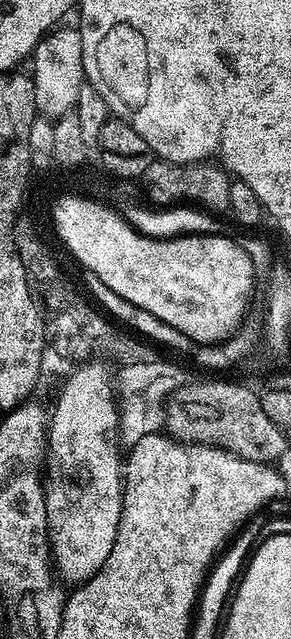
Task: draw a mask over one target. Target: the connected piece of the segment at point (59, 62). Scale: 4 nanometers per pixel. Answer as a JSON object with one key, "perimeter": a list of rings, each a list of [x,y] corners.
{"perimeter":[[[57,27],[38,42],[36,51],[30,57],[30,75],[34,82],[36,110],[41,117],[55,122],[61,116],[69,115],[78,102],[79,91],[86,84],[82,62],[82,38],[79,27]]]}

